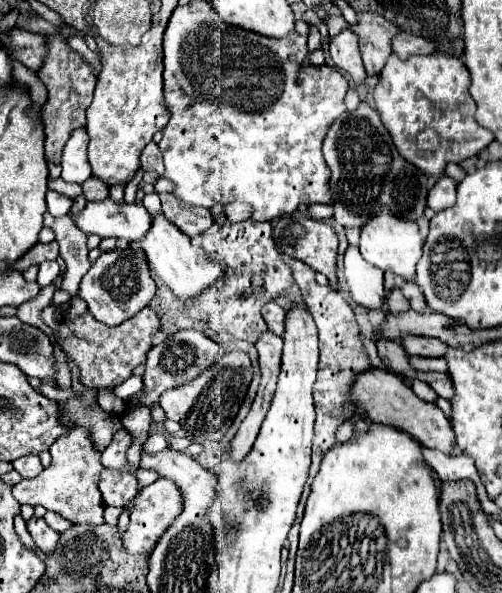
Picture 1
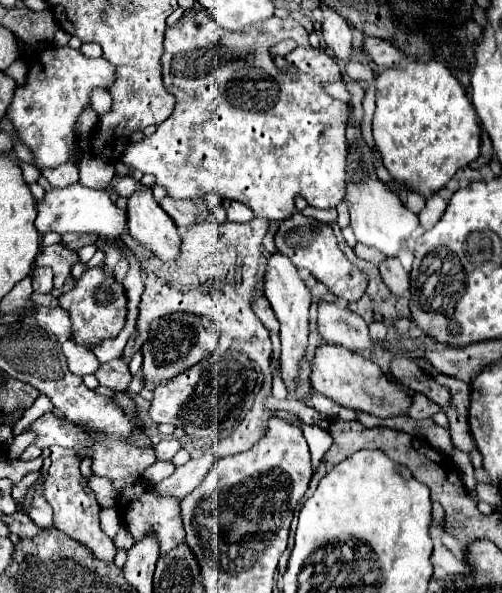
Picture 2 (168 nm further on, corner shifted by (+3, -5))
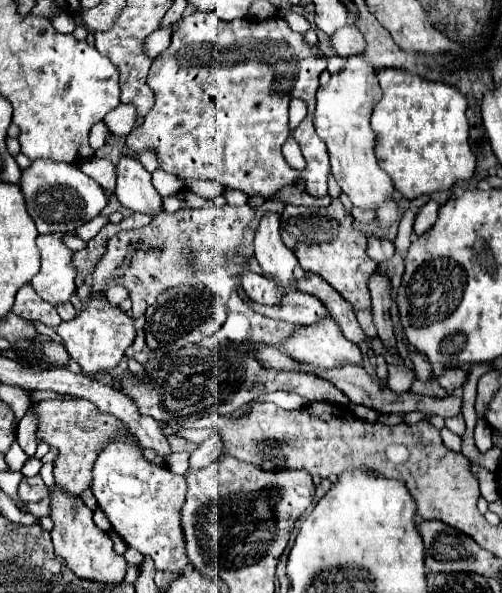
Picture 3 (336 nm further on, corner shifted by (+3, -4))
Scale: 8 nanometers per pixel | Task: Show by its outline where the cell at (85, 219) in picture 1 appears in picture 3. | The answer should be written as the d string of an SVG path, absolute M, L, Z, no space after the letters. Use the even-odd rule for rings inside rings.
M35 159L27 169L23 169L19 189L25 197L27 213L35 221L39 233L71 233L85 221L99 215L107 205L103 189L77 165L53 159Z

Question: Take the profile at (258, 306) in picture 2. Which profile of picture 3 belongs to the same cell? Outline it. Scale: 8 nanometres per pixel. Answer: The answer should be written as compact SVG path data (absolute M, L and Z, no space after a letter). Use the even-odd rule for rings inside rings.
M241 271L239 273L239 279L241 279L241 287L243 291L257 303L267 303L267 305L273 305L273 303L279 303L281 295L279 295L279 289L277 285L263 277L263 275L257 275L257 273L249 273L249 271Z

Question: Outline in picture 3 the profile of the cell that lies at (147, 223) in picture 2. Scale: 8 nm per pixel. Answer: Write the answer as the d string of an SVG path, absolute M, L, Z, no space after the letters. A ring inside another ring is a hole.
M129 155L119 157L115 171L117 171L115 195L125 209L149 215L157 215L159 211L163 211L161 195L151 183L151 173L137 159Z

